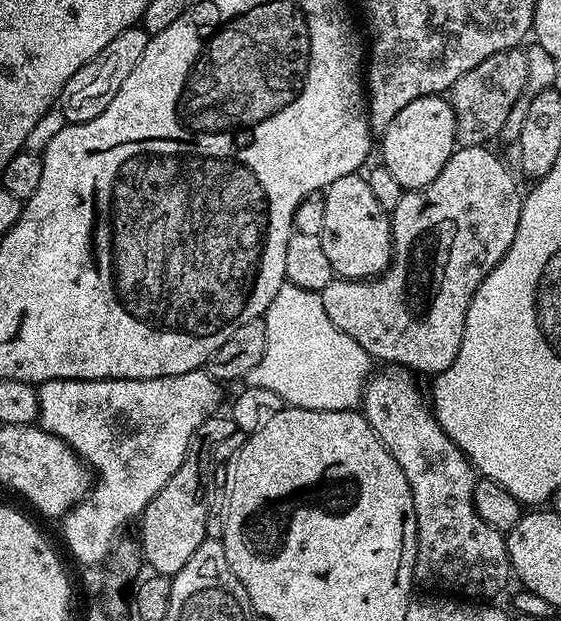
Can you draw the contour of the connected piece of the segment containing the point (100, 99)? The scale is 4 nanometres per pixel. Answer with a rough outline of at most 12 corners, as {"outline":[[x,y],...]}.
{"outline":[[142,25],[113,36],[69,76],[57,103],[68,124],[109,108],[137,68]]}

